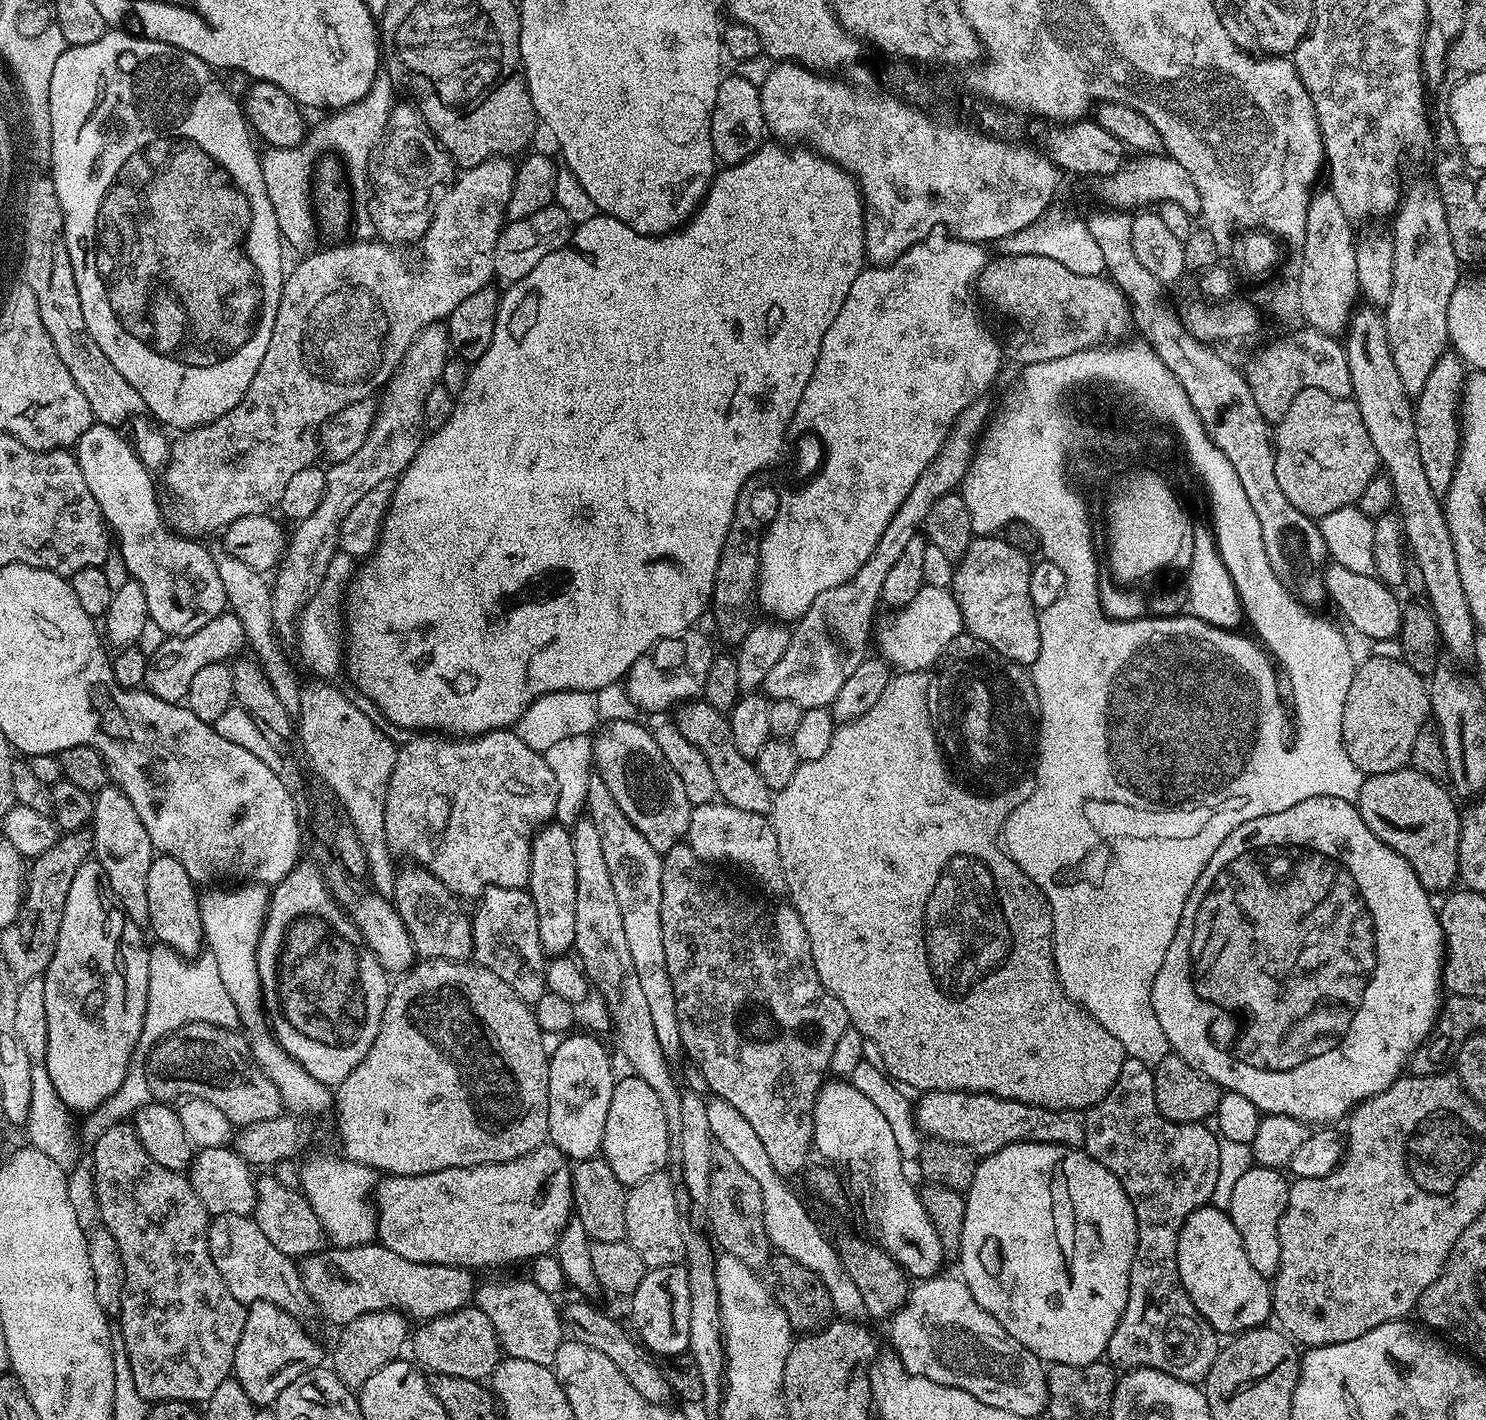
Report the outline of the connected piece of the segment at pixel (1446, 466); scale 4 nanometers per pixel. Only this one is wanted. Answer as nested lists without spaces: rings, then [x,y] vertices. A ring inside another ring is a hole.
[[[1445,351],[1434,362],[1426,386],[1422,386],[1419,396],[1414,400],[1416,413],[1416,433],[1418,434],[1418,454],[1422,457],[1422,467],[1430,490],[1441,498],[1447,496],[1450,482],[1454,480],[1454,470],[1460,453],[1460,398],[1464,390],[1466,365],[1455,352]]]

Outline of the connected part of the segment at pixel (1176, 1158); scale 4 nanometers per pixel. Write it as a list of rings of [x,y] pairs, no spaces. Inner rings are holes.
[[[1128,1056],[1122,1062],[1122,1070],[1118,1070],[1118,1082],[1114,1082],[1106,1098],[1087,1109],[1084,1121],[1086,1138],[1083,1151],[1106,1166],[1106,1170],[1110,1170],[1110,1174],[1122,1182],[1126,1194],[1132,1200],[1136,1219],[1136,1249],[1134,1262],[1130,1266],[1126,1310],[1122,1310],[1122,1318],[1118,1326],[1114,1326],[1114,1334],[1110,1334],[1107,1359],[1117,1369],[1124,1368],[1120,1370],[1153,1368],[1182,1382],[1199,1385],[1207,1378],[1210,1366],[1214,1366],[1214,1358],[1221,1350],[1222,1340],[1194,1306],[1194,1302],[1190,1302],[1182,1286],[1178,1274],[1178,1234],[1188,1215],[1205,1207],[1214,1193],[1221,1137],[1204,1122],[1175,1124],[1173,1120],[1166,1119],[1158,1110],[1154,1098],[1153,1069],[1133,1056]]]

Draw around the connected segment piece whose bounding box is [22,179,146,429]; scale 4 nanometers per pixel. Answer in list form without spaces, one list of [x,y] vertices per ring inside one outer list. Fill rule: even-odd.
[[[31,181],[28,196],[30,204],[24,205],[24,254],[22,257],[23,283],[34,290],[34,299],[38,301],[38,314],[42,317],[42,326],[58,350],[70,378],[82,390],[86,402],[90,402],[92,419],[97,424],[108,424],[119,429],[120,424],[127,425],[145,415],[146,409],[138,390],[114,370],[110,358],[102,354],[98,342],[90,338],[86,331],[86,318],[82,318],[82,306],[78,298],[78,286],[74,282],[74,270],[70,266],[70,254],[64,241],[64,215],[58,202],[58,190],[50,182]]]

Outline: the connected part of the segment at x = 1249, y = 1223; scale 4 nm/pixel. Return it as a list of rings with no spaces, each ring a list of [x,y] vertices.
[[[1253,1166],[1246,1170],[1231,1191],[1227,1214],[1234,1226],[1238,1226],[1238,1234],[1242,1234],[1242,1246],[1246,1246],[1246,1258],[1250,1258],[1250,1266],[1254,1266],[1254,1270],[1266,1278],[1275,1277],[1280,1268],[1278,1222],[1288,1205],[1289,1187],[1289,1177],[1281,1169]]]

